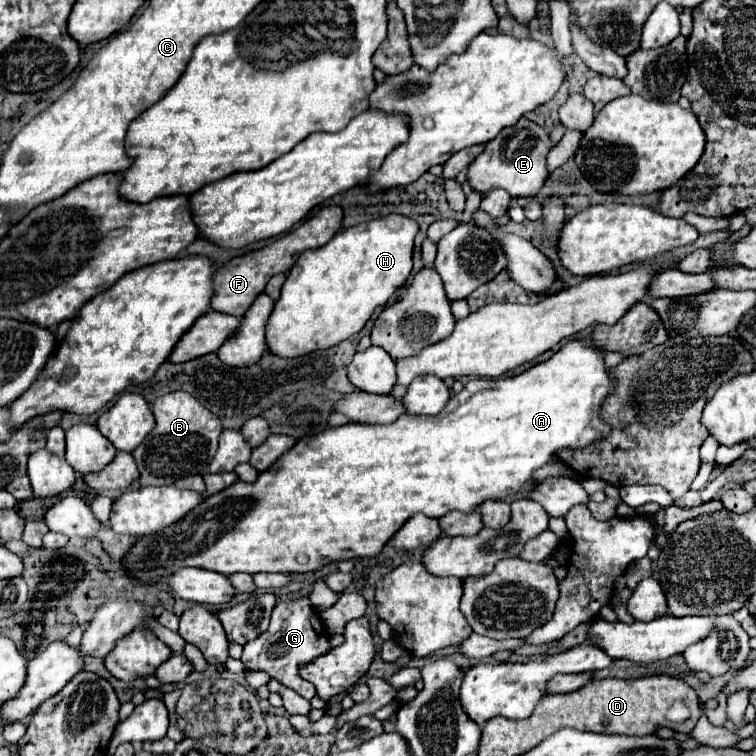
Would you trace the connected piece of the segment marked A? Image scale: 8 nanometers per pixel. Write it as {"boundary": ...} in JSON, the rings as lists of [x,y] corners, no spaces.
{"boundary":[[[572,339],[568,341],[560,351],[556,351],[548,361],[542,361],[530,369],[526,369],[520,375],[514,377],[506,377],[506,379],[484,379],[480,381],[470,381],[466,383],[466,387],[452,395],[448,405],[434,417],[426,417],[426,415],[400,415],[394,423],[388,425],[360,425],[360,423],[346,423],[340,427],[328,427],[322,433],[314,435],[308,443],[306,449],[302,453],[298,453],[296,457],[296,447],[292,447],[292,451],[288,451],[284,457],[280,457],[280,461],[276,461],[276,465],[272,465],[272,469],[266,469],[260,473],[260,477],[254,483],[246,483],[246,481],[236,481],[236,485],[230,485],[228,489],[224,489],[224,493],[216,493],[212,497],[206,497],[192,513],[188,513],[188,517],[184,517],[184,521],[178,521],[176,525],[170,525],[168,529],[164,529],[164,533],[156,533],[152,537],[140,537],[138,543],[134,545],[132,553],[128,553],[130,561],[126,563],[126,567],[132,571],[132,575],[136,575],[142,581],[156,581],[158,577],[166,577],[168,573],[174,573],[176,569],[182,567],[200,567],[200,569],[210,569],[210,571],[218,571],[222,575],[230,575],[230,573],[260,573],[260,571],[268,571],[268,573],[306,573],[306,571],[316,571],[320,567],[326,565],[326,561],[342,561],[342,559],[354,559],[354,557],[374,557],[382,551],[382,547],[386,545],[386,541],[414,515],[414,513],[424,513],[428,517],[442,517],[448,511],[474,511],[482,501],[488,499],[506,499],[512,497],[516,493],[520,493],[526,485],[532,485],[532,473],[542,467],[548,465],[552,461],[556,461],[556,451],[560,449],[576,449],[576,447],[588,447],[588,445],[596,445],[598,441],[606,439],[610,435],[610,425],[600,417],[600,409],[604,399],[614,391],[614,381],[610,375],[610,369],[604,363],[604,349],[596,347],[590,339]]]}

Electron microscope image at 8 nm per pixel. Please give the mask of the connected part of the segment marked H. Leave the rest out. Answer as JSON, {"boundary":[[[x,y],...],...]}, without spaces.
{"boundary":[[[390,213],[364,225],[342,229],[324,247],[304,251],[290,269],[282,287],[282,295],[276,301],[272,319],[268,321],[266,337],[270,351],[280,357],[298,357],[316,349],[334,347],[336,343],[356,335],[372,317],[374,309],[384,307],[388,299],[396,293],[396,289],[402,287],[412,273],[412,249],[418,231],[420,225],[412,217]]]}

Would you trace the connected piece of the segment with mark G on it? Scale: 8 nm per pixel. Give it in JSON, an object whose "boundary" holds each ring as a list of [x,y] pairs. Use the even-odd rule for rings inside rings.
{"boundary":[[[306,595],[300,599],[276,603],[268,631],[264,631],[260,637],[256,637],[254,641],[248,641],[244,645],[242,663],[246,665],[246,671],[266,671],[270,677],[274,677],[282,685],[294,689],[304,699],[312,699],[316,695],[314,687],[298,675],[298,665],[306,663],[306,661],[314,661],[316,657],[324,655],[328,649],[330,649],[328,633],[326,633],[322,621],[318,619],[316,611],[312,609],[310,597]]]}

